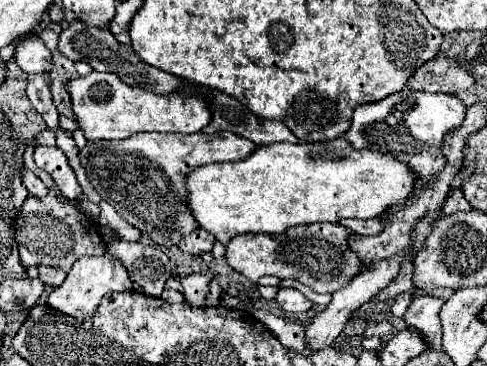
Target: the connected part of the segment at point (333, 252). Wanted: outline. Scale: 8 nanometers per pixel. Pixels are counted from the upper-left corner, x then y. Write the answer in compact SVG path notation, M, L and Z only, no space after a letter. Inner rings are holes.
M311 223L291 227L283 235L241 235L229 241L225 259L227 263L249 281L259 281L263 275L275 275L281 279L295 279L315 293L335 293L345 287L361 269L359 259L347 245L351 231L339 223ZM251 249L261 249L253 251Z

